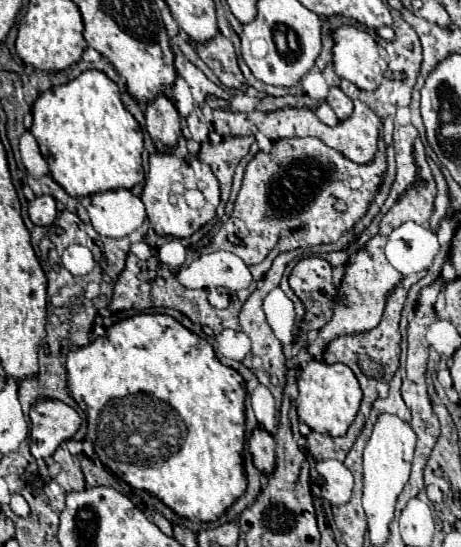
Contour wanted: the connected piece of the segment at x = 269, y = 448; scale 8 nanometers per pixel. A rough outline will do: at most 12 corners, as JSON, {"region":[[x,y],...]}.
{"region":[[256,427],[248,439],[254,465],[274,471],[274,435]]}

